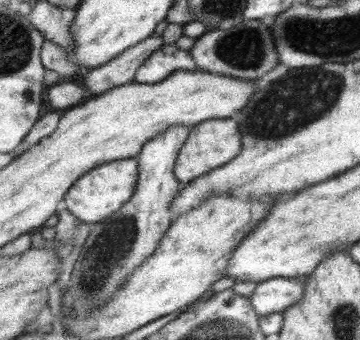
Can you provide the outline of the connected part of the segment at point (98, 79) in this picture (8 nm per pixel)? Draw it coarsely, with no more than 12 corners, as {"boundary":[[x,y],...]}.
{"boundary":[[155,34],[108,65],[83,74],[94,97],[137,82],[138,73],[167,45]]}

